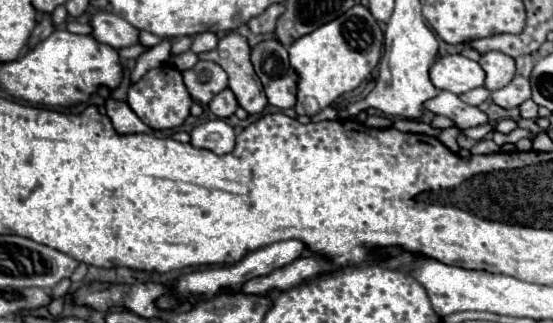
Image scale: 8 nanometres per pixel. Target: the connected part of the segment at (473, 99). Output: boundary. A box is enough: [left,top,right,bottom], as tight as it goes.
[460,87,490,105]

